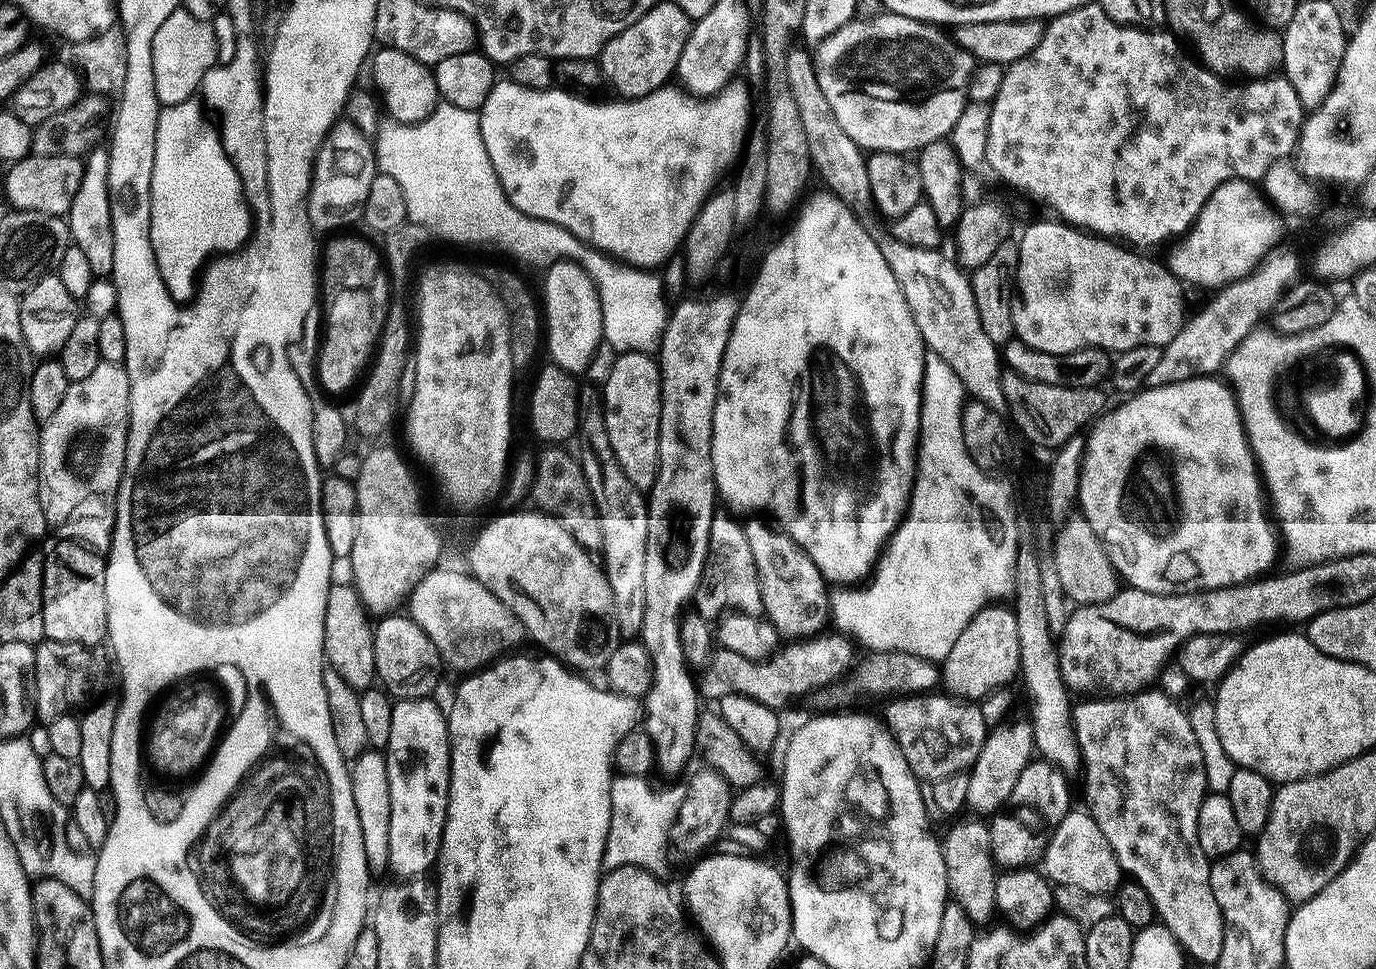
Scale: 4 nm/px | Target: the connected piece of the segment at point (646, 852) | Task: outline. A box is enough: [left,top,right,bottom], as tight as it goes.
[604,775,684,873]

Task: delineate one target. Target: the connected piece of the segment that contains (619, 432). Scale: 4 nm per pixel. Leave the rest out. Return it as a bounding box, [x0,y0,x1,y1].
[602,352,662,490]

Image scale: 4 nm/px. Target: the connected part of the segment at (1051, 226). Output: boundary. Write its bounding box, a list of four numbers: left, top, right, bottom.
[1013,220,1186,356]

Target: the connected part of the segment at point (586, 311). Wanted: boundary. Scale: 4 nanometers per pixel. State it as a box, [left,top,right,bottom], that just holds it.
[542,270,604,374]

